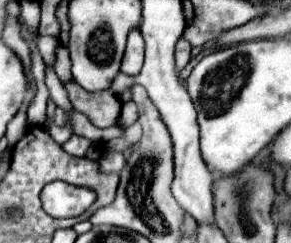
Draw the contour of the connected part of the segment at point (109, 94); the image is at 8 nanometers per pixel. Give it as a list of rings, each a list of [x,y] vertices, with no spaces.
[[[73,79],[65,83],[65,89],[69,93],[69,101],[73,109],[87,115],[95,127],[105,129],[117,123],[121,113],[121,101],[113,91],[87,93]]]

